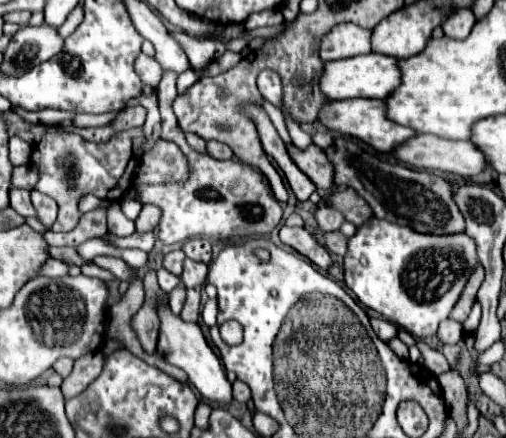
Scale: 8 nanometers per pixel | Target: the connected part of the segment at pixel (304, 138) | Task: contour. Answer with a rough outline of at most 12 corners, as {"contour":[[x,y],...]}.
{"contour":[[286,115],[286,125],[292,143],[298,149],[312,145],[312,137]]}

